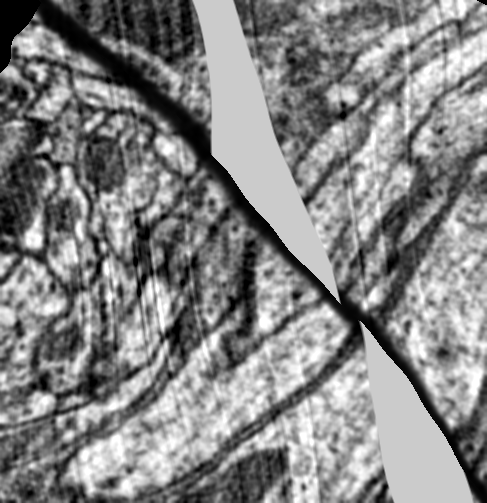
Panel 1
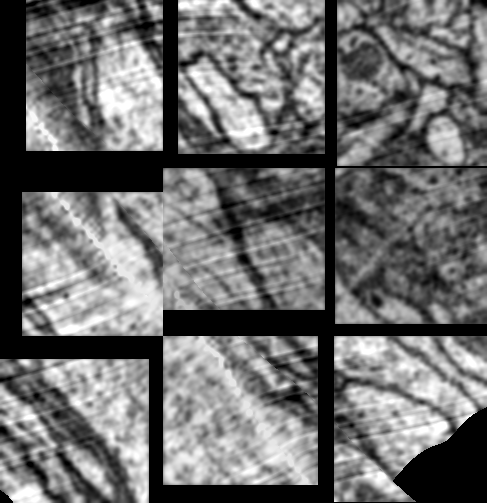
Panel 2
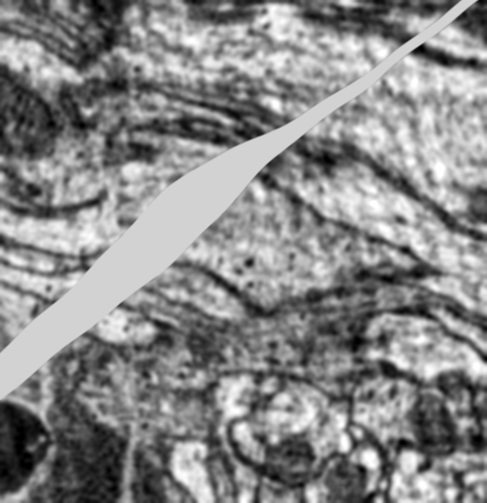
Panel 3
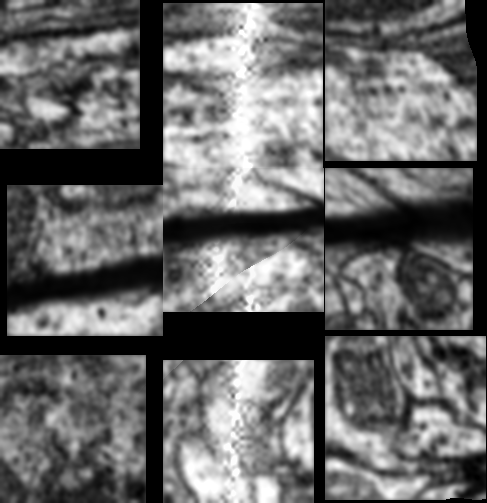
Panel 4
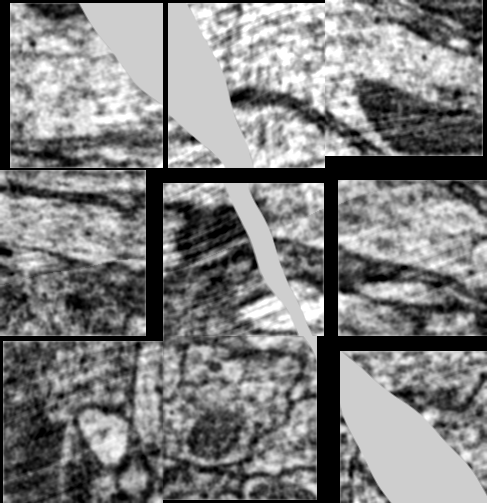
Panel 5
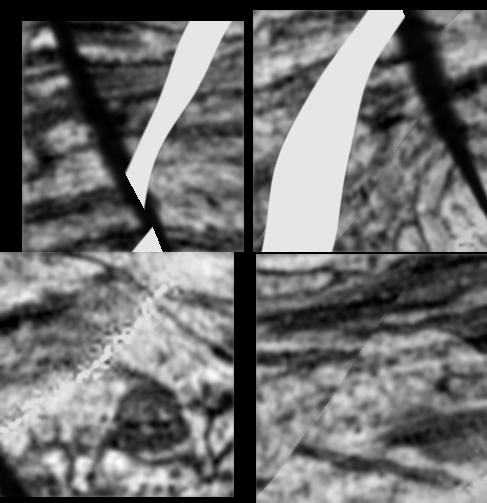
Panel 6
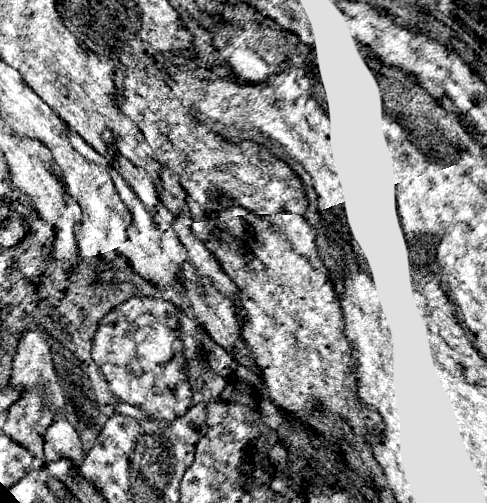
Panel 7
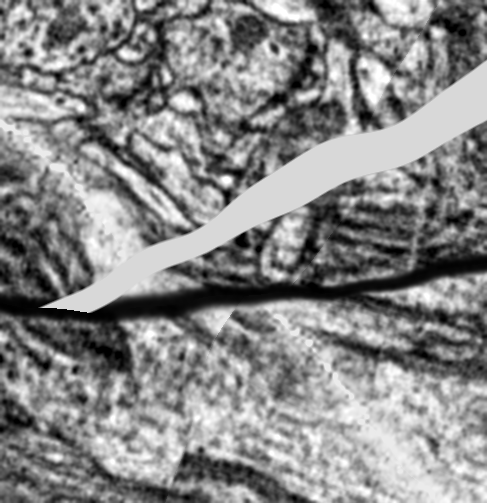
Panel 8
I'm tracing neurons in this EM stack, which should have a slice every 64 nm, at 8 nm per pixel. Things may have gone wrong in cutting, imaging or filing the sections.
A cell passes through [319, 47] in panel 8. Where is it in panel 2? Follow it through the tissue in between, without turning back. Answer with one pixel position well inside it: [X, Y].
[412, 77]

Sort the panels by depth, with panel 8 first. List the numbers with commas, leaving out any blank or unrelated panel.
8, 2, 5, 1, 3, 6, 4, 7

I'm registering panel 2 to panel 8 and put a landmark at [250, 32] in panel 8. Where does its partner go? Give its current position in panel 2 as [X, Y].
[365, 61]

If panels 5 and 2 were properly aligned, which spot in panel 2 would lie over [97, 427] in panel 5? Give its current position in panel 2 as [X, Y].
[446, 142]

